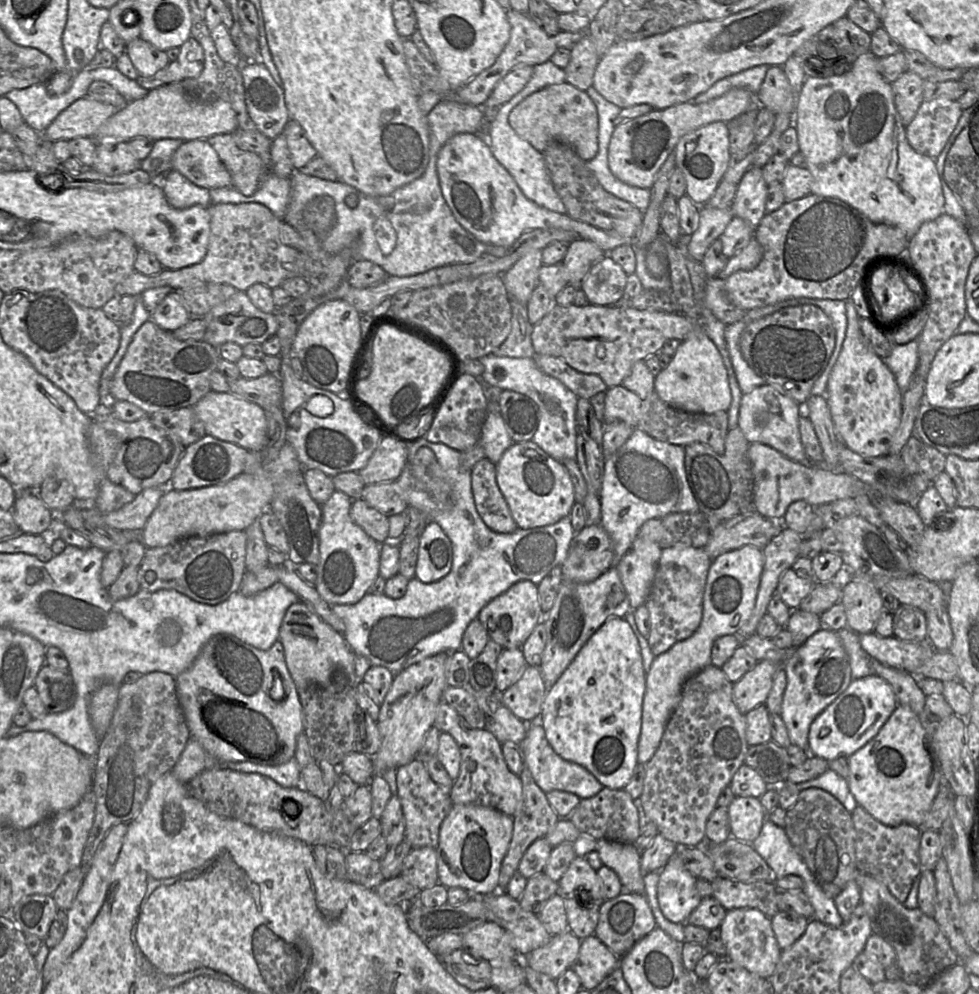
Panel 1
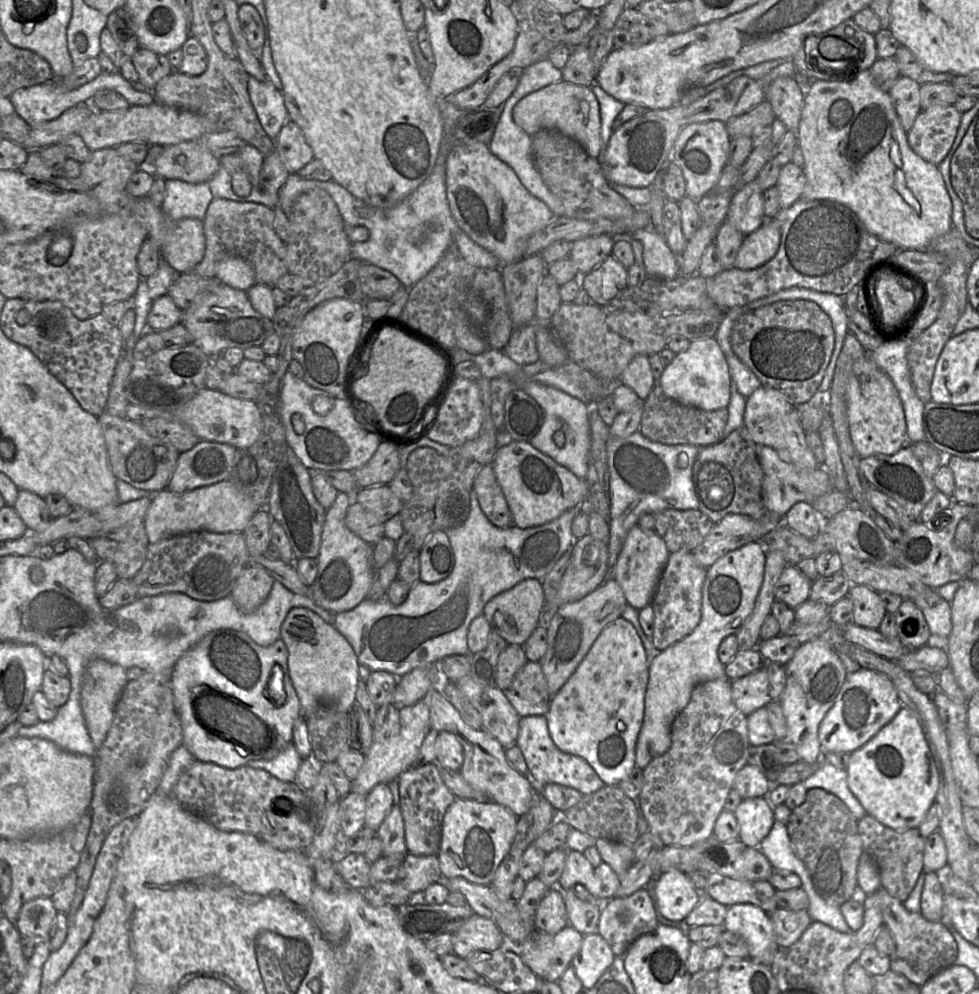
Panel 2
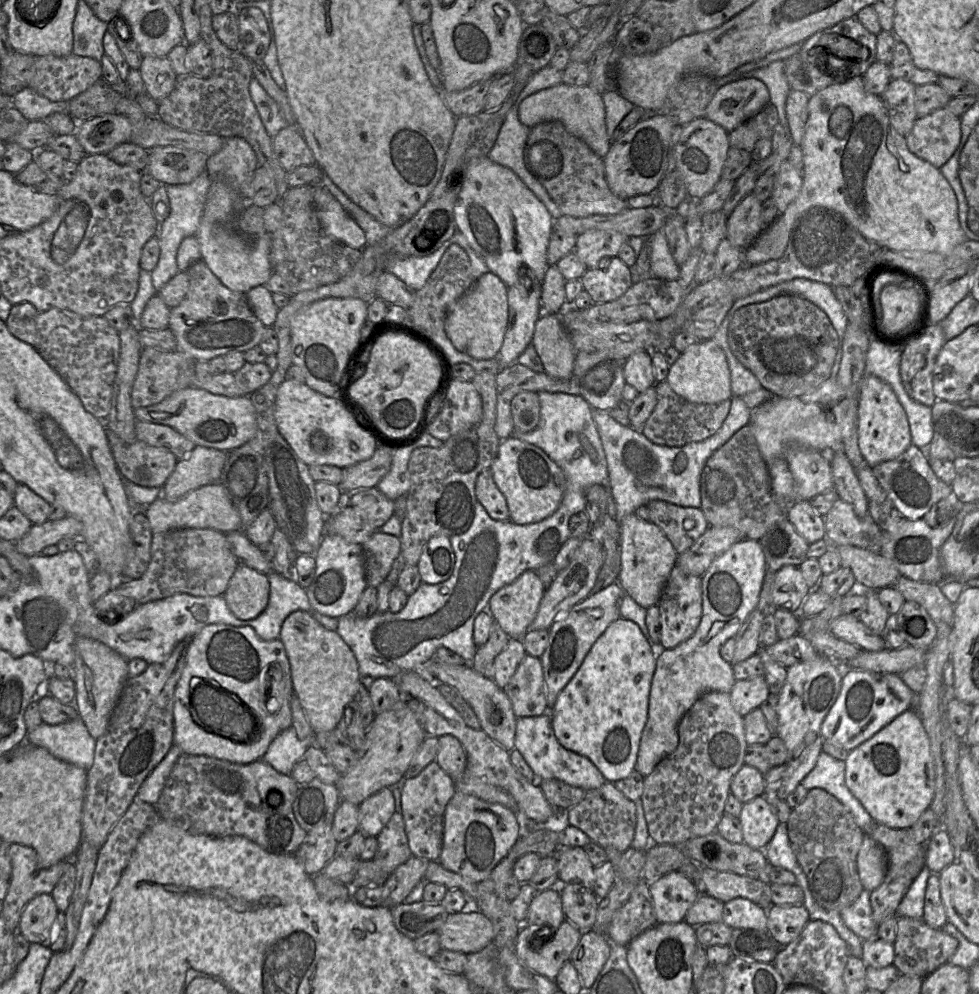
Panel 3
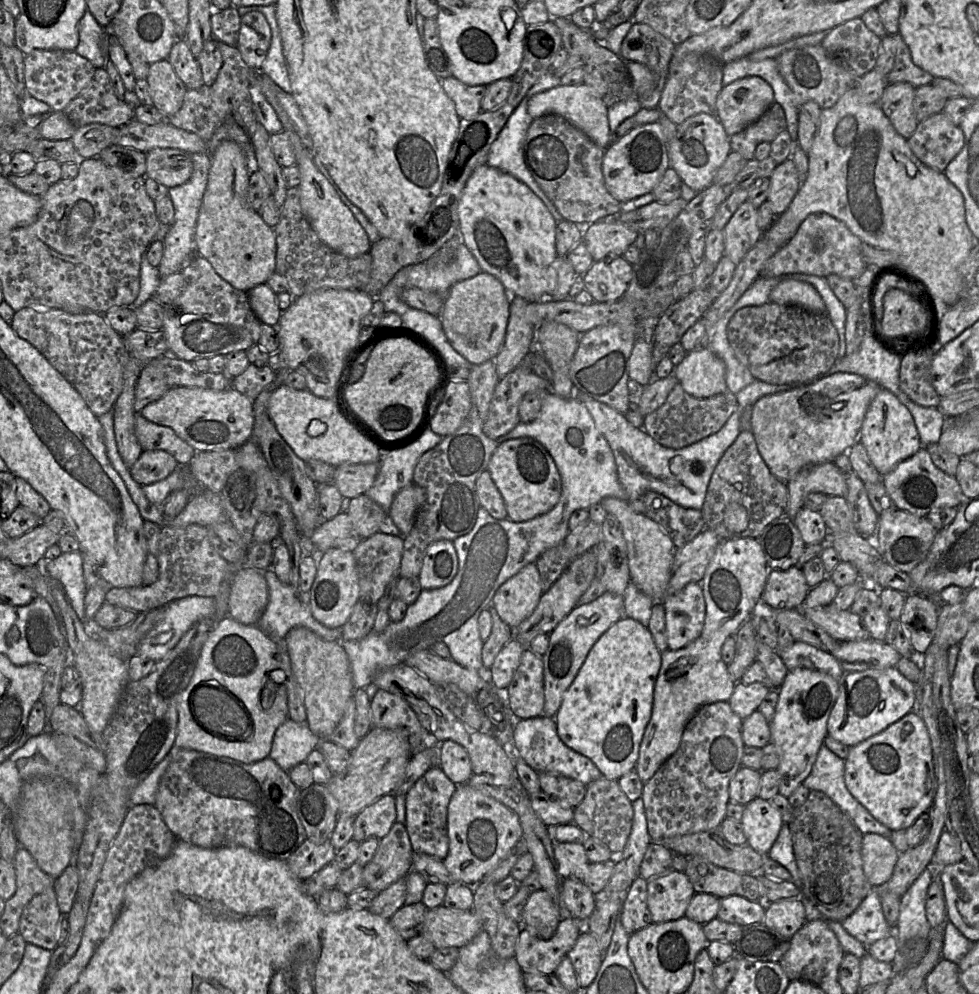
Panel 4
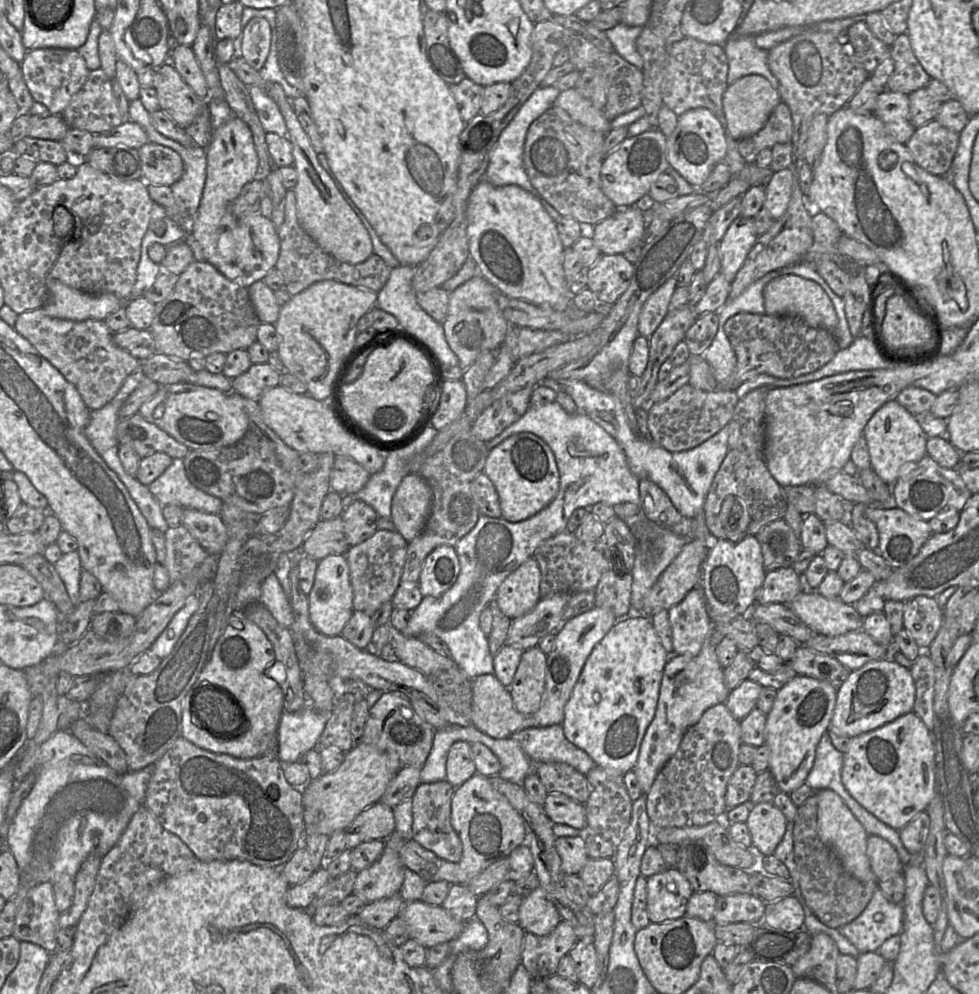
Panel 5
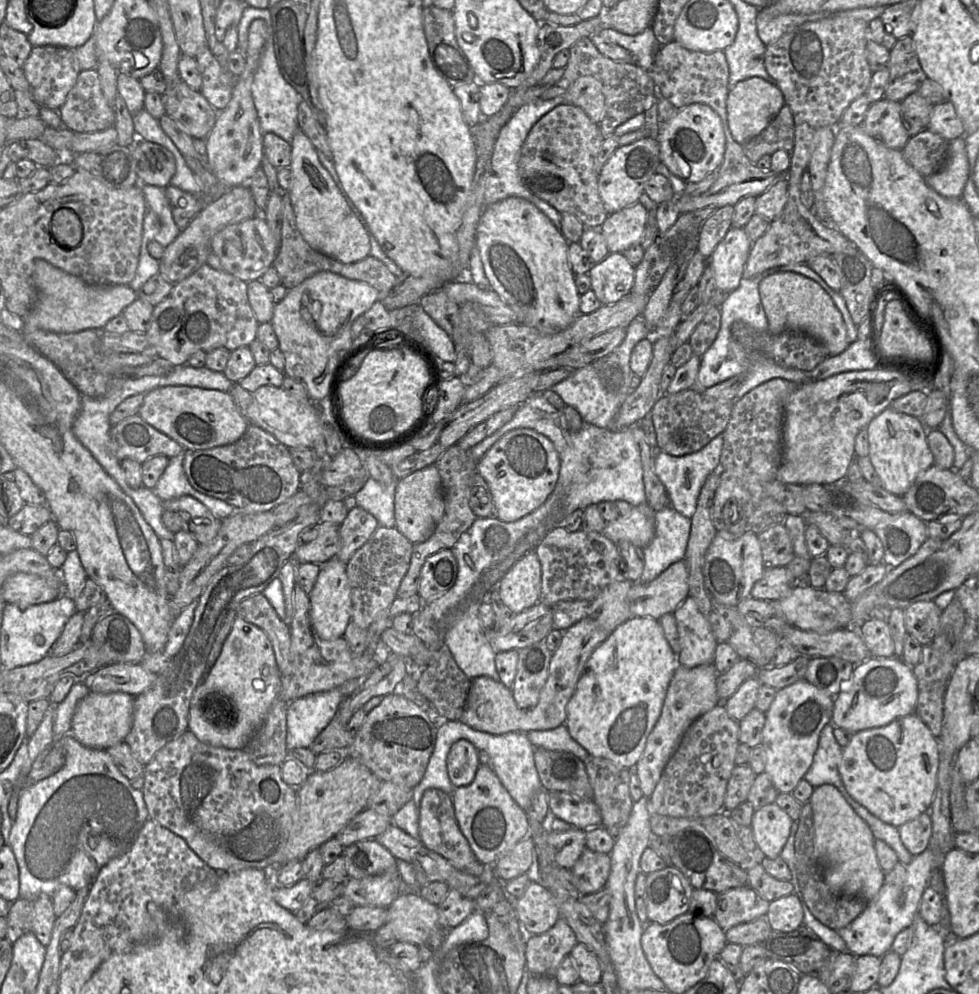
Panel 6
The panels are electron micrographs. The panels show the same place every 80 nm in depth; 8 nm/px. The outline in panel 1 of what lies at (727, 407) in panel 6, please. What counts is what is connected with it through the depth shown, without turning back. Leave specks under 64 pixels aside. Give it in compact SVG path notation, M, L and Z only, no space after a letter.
M654 391L642 401L637 428L640 428L649 436L659 441L683 447L691 443L701 443L710 446L717 453L723 454L725 437L729 430L728 412L718 411L713 414L685 412L662 401Z

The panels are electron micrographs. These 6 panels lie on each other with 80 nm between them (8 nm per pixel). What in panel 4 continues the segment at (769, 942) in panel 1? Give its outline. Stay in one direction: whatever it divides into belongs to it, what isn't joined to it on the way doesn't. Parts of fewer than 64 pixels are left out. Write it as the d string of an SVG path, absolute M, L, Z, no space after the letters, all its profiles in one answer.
M730 895L720 900L717 918L740 926L763 923L766 905L765 901L752 901L743 896Z

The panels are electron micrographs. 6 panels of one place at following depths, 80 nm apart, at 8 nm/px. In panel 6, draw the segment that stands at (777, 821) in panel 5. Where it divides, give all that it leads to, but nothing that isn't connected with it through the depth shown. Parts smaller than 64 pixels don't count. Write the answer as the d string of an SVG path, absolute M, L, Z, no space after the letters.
M775 803L755 810L750 827L759 855L778 858L788 840L792 824L790 816Z

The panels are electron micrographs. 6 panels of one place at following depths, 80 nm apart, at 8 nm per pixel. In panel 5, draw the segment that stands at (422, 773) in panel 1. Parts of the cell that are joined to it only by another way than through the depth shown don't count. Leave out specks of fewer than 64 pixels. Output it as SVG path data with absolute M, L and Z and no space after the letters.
M447 780L420 783L412 796L412 839L439 858L458 862L462 857L462 842L451 824L451 801L455 788Z

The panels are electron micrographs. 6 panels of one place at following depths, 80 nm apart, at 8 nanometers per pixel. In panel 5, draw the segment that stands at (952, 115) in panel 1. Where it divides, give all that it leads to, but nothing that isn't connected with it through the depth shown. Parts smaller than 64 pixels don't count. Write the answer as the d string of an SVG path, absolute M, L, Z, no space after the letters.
M934 119L917 128L905 145L920 167L933 175L943 176L950 169L959 137L959 133Z

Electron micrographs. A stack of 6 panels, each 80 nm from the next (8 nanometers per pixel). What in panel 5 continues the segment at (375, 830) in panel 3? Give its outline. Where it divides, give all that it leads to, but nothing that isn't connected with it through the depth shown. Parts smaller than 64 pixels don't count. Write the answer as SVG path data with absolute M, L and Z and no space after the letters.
M378 801L358 814L344 829L347 848L353 849L362 842L386 840L395 831L393 808Z

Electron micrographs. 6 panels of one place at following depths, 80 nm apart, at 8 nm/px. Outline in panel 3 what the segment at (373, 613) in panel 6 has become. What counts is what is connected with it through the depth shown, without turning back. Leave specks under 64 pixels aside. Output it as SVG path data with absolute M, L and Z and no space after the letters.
M380 530L362 544L363 566L368 586L377 588L392 569L395 559L401 553L401 540Z

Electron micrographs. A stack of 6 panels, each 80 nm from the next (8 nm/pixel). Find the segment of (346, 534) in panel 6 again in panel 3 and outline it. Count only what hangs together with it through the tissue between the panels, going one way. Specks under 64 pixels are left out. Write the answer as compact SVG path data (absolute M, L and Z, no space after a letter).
M377 487L359 489L351 493L350 506L367 520L375 531L395 514L395 502L387 498Z

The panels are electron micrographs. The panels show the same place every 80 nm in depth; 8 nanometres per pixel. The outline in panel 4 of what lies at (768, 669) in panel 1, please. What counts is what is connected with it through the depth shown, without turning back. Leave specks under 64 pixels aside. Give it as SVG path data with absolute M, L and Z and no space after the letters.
M737 682L729 699L732 710L742 719L758 710L770 689L760 682L746 684Z

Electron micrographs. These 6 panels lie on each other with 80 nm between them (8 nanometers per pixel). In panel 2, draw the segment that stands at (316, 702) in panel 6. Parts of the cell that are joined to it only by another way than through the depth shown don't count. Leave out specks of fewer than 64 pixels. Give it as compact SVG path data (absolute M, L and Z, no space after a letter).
M292 742L273 759L249 761L247 766L265 770L281 781L295 782L303 760Z

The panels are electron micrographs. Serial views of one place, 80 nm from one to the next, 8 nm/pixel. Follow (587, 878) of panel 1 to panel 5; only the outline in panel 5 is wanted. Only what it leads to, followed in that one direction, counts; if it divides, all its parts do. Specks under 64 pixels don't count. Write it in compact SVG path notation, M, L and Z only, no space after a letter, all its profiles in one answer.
M584 834L555 839L555 848L561 859L561 869L565 875L578 875L589 859L584 840Z

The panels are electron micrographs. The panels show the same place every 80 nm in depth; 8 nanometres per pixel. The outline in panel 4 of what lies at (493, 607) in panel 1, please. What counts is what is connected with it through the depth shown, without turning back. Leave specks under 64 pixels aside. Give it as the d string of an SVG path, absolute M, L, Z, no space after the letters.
M536 562L529 563L497 589L491 606L514 629L531 615L542 594L542 582Z

